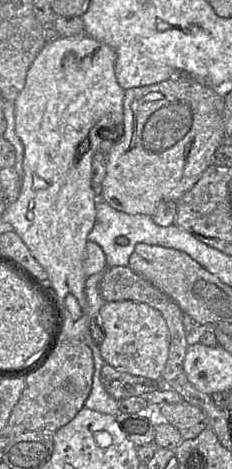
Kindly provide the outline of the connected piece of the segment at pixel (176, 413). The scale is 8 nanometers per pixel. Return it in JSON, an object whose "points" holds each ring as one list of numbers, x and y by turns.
{"points":[[184,401,161,405,160,418,173,425,184,440,196,438,208,427,205,413]]}

